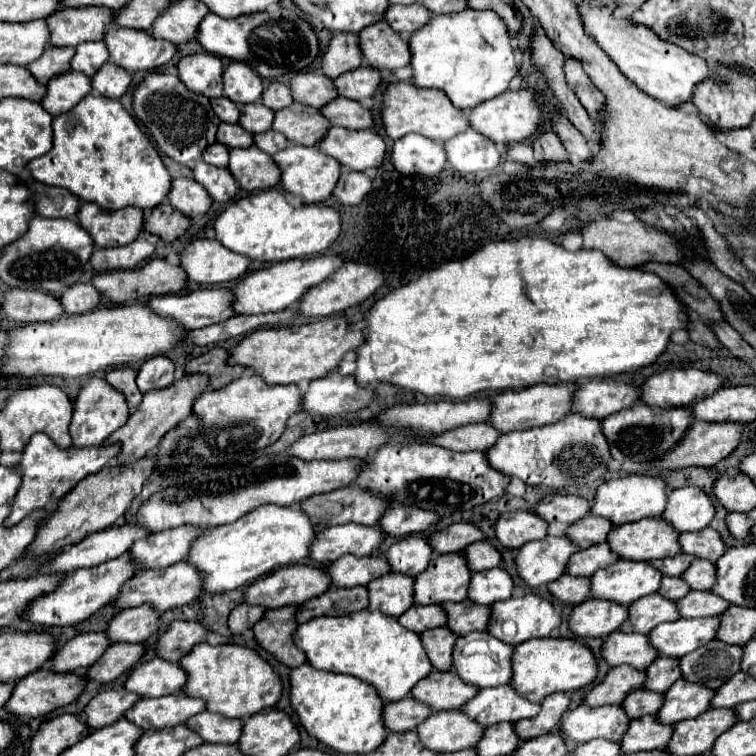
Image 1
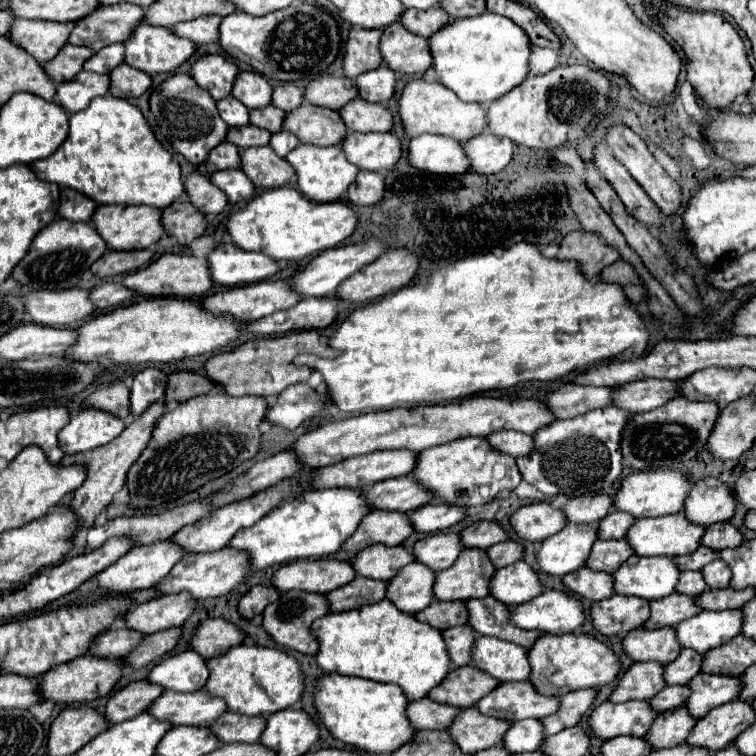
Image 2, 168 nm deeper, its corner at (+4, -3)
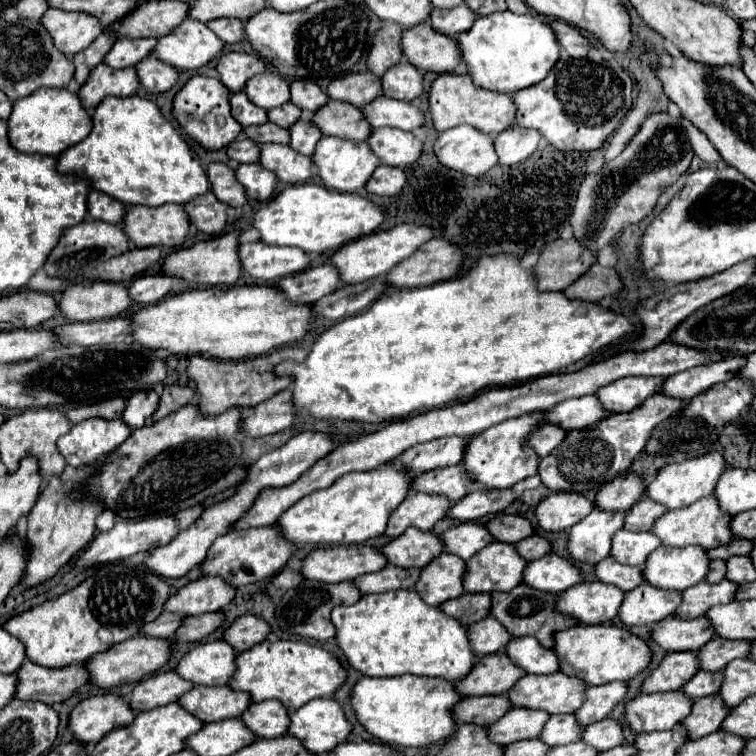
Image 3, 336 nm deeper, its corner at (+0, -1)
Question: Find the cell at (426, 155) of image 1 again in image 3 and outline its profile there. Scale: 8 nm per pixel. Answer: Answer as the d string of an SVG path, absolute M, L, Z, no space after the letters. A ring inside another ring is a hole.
M455 126L439 132L433 152L439 164L469 176L483 176L497 164L493 138L473 126Z

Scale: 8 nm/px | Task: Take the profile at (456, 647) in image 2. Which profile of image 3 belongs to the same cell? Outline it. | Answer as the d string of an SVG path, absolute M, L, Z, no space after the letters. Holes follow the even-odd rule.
M493 616L471 624L467 632L469 632L471 650L475 656L487 656L497 650L503 650L511 638L507 630L503 630L503 626Z

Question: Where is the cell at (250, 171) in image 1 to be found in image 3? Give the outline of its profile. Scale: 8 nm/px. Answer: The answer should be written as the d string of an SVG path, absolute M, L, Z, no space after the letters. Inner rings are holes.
M285 144L261 146L259 164L267 170L273 170L277 180L283 184L301 184L313 174L311 158L297 154L291 146Z

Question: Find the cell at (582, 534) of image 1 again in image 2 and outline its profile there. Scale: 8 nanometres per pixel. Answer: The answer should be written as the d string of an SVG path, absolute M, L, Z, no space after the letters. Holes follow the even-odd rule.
M611 510L601 522L599 522L599 538L601 540L609 540L609 538L625 538L625 534L629 532L629 528L633 526L637 518L629 516L627 512L619 512L619 510Z

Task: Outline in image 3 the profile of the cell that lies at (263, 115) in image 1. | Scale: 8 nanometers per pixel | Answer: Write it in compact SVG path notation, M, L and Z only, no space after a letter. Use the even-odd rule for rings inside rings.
M287 102L287 104L283 104L279 108L273 108L273 110L267 112L269 122L273 122L273 124L277 124L281 128L291 128L301 118L301 114L303 112L297 106L293 106L291 102Z

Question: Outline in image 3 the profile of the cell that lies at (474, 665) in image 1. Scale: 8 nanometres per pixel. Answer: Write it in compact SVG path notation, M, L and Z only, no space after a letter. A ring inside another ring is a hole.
M511 638L505 646L505 654L527 674L553 674L559 670L555 652L543 648L535 638Z

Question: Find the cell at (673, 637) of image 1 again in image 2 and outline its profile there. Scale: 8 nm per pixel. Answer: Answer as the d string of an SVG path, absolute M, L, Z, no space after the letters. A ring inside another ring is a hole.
M741 608L735 610L703 610L695 618L683 620L675 626L677 640L683 648L693 648L705 654L711 648L717 648L735 636L741 634L743 626L743 612Z

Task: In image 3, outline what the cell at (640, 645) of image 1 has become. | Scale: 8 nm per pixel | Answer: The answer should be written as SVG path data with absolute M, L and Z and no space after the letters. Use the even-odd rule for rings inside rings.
M665 618L655 624L651 638L665 650L665 652L697 652L705 642L713 638L713 628L707 618Z

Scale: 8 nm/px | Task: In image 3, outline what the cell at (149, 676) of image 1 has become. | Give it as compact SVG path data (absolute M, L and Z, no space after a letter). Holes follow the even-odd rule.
M215 640L187 652L175 672L197 686L223 686L235 672L233 660L235 650L227 642Z

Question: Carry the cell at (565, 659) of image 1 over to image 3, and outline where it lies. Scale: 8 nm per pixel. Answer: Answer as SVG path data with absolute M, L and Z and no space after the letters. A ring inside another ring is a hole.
M573 626L555 634L553 650L559 658L559 670L567 676L583 680L587 686L607 684L613 680L627 682L645 670L651 658L651 650L641 638L615 626Z

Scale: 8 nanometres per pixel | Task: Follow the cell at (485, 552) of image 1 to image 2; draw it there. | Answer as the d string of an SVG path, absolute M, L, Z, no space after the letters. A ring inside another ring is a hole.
M507 540L507 542L499 542L499 544L491 546L487 550L487 554L491 556L491 560L497 568L503 568L503 566L515 564L523 558L523 546L513 542L513 540Z

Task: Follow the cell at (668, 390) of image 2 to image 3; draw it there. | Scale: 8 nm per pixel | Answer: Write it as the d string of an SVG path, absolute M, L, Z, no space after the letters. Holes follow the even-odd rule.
M727 358L723 362L695 366L691 370L667 376L663 380L659 394L669 396L669 398L679 398L679 400L689 400L717 382L731 380L733 374L739 370L739 366L743 366L743 362L745 358Z

